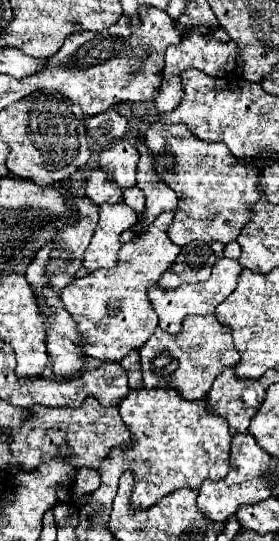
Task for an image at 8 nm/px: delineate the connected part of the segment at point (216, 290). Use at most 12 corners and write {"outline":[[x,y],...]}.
{"outline":[[220,258],[206,282],[164,290],[150,304],[168,334],[190,314],[212,314],[234,292],[242,266]]}

